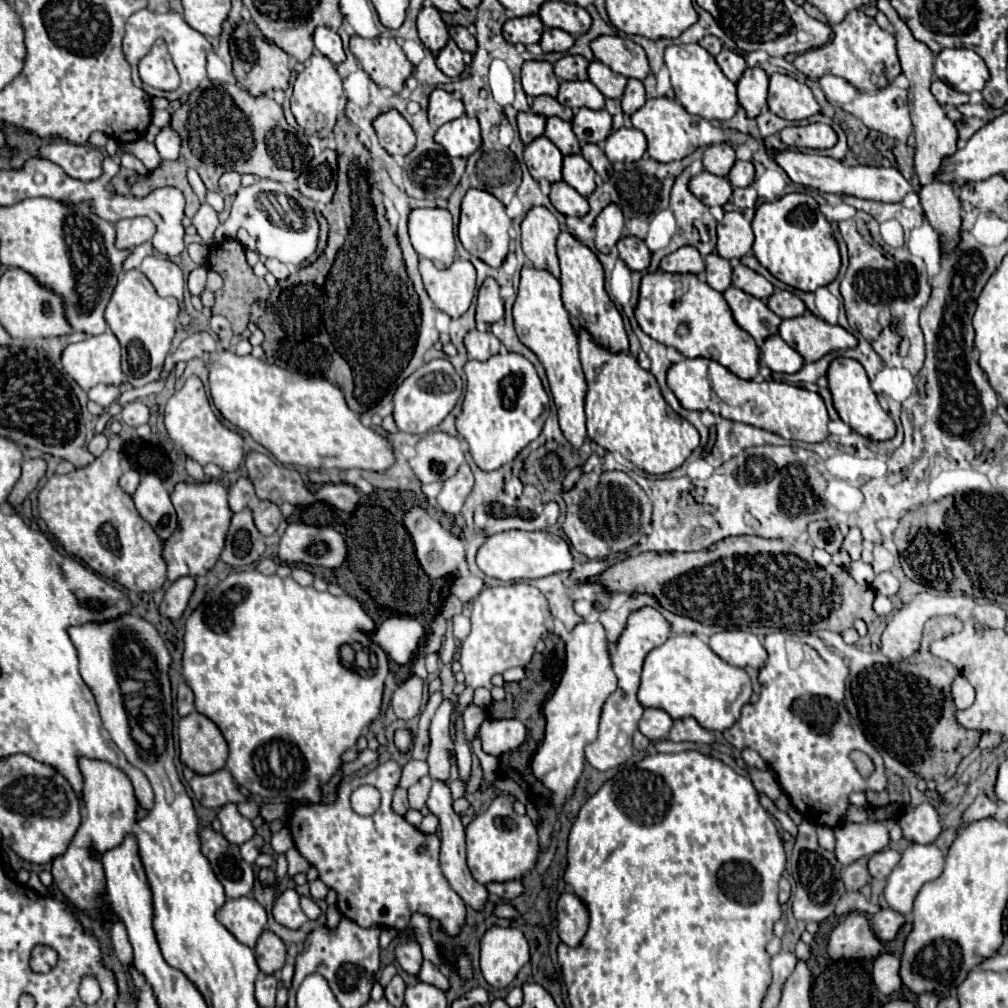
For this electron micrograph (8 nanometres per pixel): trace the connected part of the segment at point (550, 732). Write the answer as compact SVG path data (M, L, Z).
M580 622L578 626L574 626L570 640L566 642L565 661L562 680L550 700L544 704L546 736L532 760L534 776L552 790L554 806L560 806L572 794L582 774L584 746L596 740L602 704L616 690L616 676L608 654L608 640L600 622Z

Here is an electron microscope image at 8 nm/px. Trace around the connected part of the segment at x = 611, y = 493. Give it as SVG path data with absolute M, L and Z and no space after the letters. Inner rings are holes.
M582 472L570 490L562 490L562 500L566 502L562 530L572 546L588 558L614 558L620 552L626 552L640 542L640 536L650 526L652 502L626 472Z

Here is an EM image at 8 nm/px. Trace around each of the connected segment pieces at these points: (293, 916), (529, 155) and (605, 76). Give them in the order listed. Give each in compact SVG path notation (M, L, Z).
M288 888L288 890L284 890L276 896L272 914L278 920L278 924L296 930L296 928L300 928L308 922L308 916L302 912L298 898L300 898L298 892L292 890L292 888Z
M538 136L530 144L526 144L524 162L534 180L562 180L562 154L546 136Z
M594 60L588 66L588 78L606 98L620 98L624 94L626 78L622 74L612 72L606 64Z

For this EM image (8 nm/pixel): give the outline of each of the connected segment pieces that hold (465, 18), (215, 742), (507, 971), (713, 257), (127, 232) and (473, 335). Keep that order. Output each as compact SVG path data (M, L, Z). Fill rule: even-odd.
M462 8L462 10L458 10L458 12L454 12L453 14L442 12L441 17L448 26L452 26L452 24L468 26L468 24L472 24L476 20L476 14L470 12L470 10L466 10L466 8Z
M200 712L180 718L180 760L194 768L196 774L210 774L224 768L228 758L228 744L220 728Z
M492 926L484 932L480 940L480 970L486 982L494 988L506 988L518 974L518 970L530 962L530 948L524 938L524 934L518 928L502 928L502 926Z
M712 252L710 256L704 256L704 280L718 292L724 292L730 286L732 266L726 258Z
M126 218L114 224L114 228L118 250L130 250L144 242L150 242L156 232L156 226L148 218Z
M470 330L464 336L464 344L468 350L468 358L474 358L474 360L488 360L500 350L500 340L492 332Z

